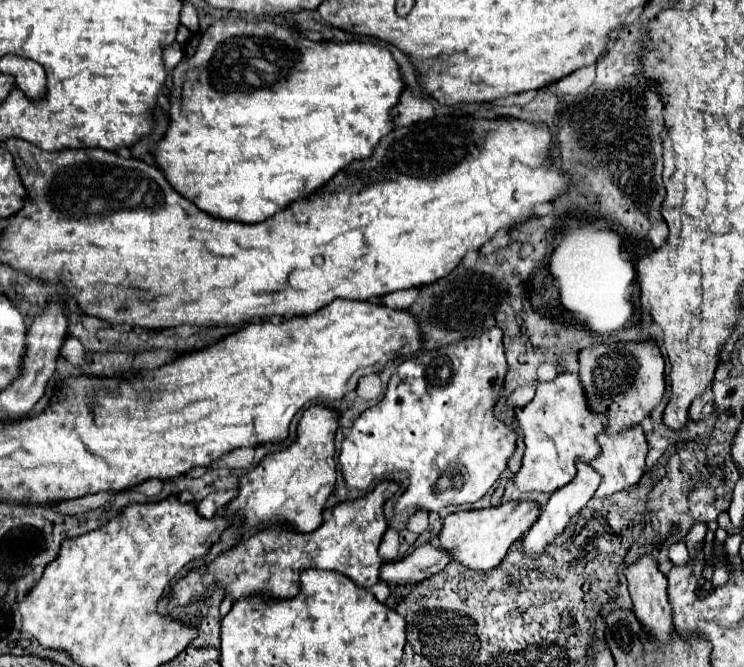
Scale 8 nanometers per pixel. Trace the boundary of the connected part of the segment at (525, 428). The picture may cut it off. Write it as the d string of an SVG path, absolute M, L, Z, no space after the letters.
M561 373L549 383L539 383L535 399L523 409L515 411L517 425L523 431L525 455L513 485L519 493L555 493L575 477L577 461L593 461L601 449L595 441L597 433L603 431L601 415L587 409L583 387L577 373Z

